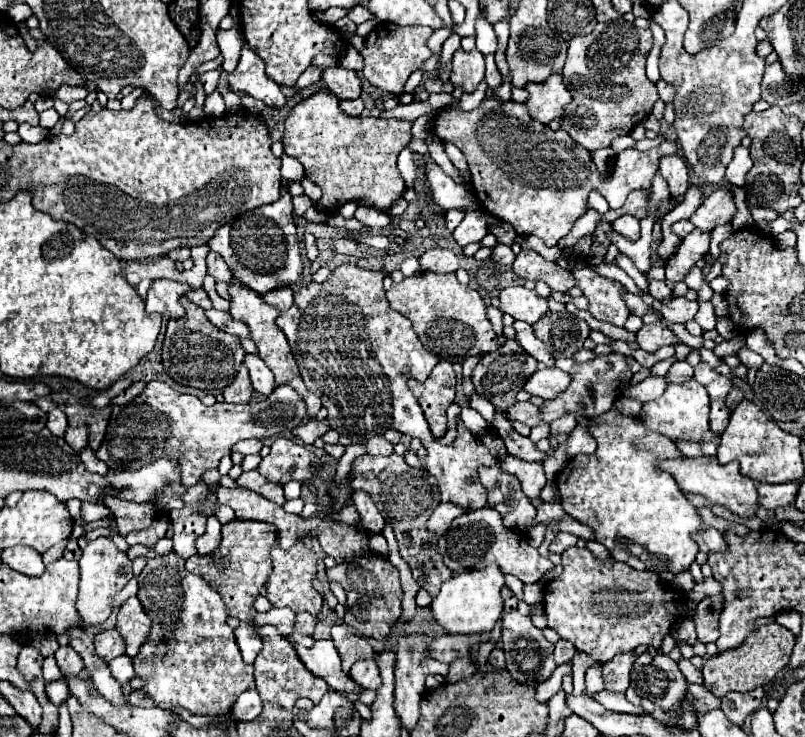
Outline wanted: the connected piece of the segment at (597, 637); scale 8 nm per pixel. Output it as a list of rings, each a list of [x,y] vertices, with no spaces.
[[[570,547],[562,553],[562,575],[546,585],[544,611],[548,627],[592,659],[606,663],[618,653],[634,651],[638,645],[660,649],[672,625],[682,619],[686,595],[660,581],[658,573],[636,571],[620,561],[600,561],[588,549]]]

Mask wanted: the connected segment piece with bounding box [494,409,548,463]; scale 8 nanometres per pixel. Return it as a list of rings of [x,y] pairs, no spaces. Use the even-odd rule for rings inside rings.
[[[498,409],[494,413],[494,431],[498,431],[498,437],[504,441],[510,455],[516,455],[524,461],[538,461],[542,463],[548,453],[536,451],[534,443],[528,437],[522,437],[518,431],[514,431],[510,419],[506,419]]]

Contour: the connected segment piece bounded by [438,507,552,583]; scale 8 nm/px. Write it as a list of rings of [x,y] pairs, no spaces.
[[[474,509],[470,513],[464,513],[462,517],[454,519],[450,529],[440,537],[438,549],[444,555],[444,563],[456,571],[474,571],[482,569],[488,563],[498,563],[504,575],[516,575],[522,583],[536,583],[542,579],[542,575],[552,569],[552,561],[548,557],[542,557],[538,549],[530,547],[526,537],[524,543],[520,541],[520,535],[516,531],[510,531],[502,525],[502,517],[494,509]]]

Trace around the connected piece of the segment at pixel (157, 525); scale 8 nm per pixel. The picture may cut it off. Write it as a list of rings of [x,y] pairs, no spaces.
[[[158,513],[158,517],[154,517],[152,525],[146,527],[146,529],[140,529],[140,531],[134,531],[134,533],[128,533],[126,535],[126,543],[128,545],[146,545],[146,547],[152,547],[154,543],[158,543],[164,535],[166,535],[166,529],[168,529],[170,521],[168,521],[168,515],[166,513]]]

